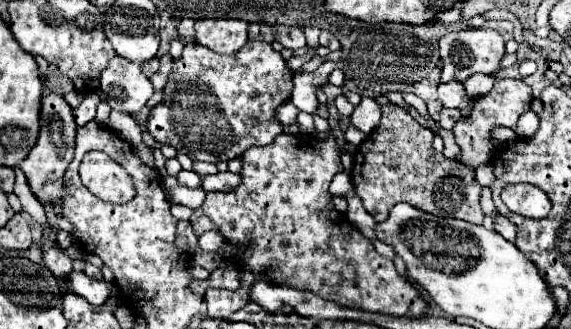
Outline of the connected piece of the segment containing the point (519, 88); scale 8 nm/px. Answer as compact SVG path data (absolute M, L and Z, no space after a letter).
M496 78L492 90L484 96L478 96L472 100L472 112L468 116L462 116L456 120L454 124L454 138L456 144L462 148L462 154L456 158L460 162L464 162L466 166L480 166L484 162L490 160L492 152L494 152L494 140L492 140L492 130L496 126L504 126L504 128L516 128L518 118L530 110L534 96L532 96L532 88L524 82L524 80L514 80L514 78Z

